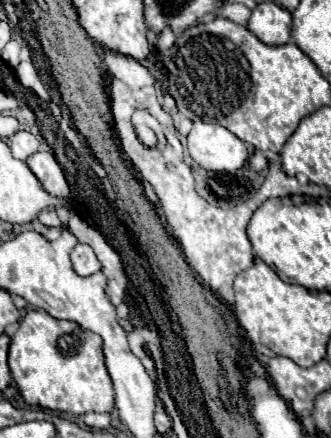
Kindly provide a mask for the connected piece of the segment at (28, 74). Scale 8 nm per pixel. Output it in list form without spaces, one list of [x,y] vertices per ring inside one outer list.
[[[24,60],[24,62],[16,68],[16,76],[18,76],[18,80],[20,80],[20,84],[22,84],[24,88],[34,90],[34,92],[42,90],[42,82],[40,82],[40,78],[38,78],[38,74],[36,74],[36,70],[34,70],[34,66],[32,66],[30,60]]]

